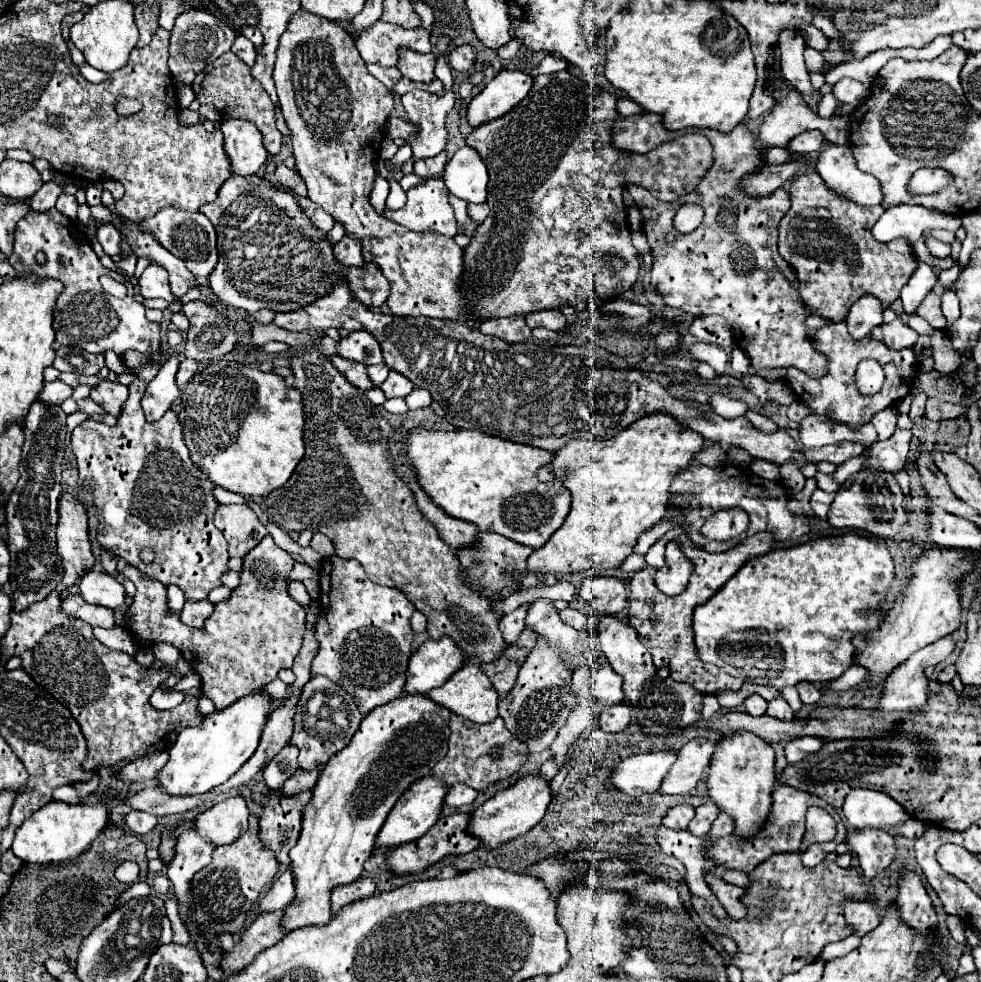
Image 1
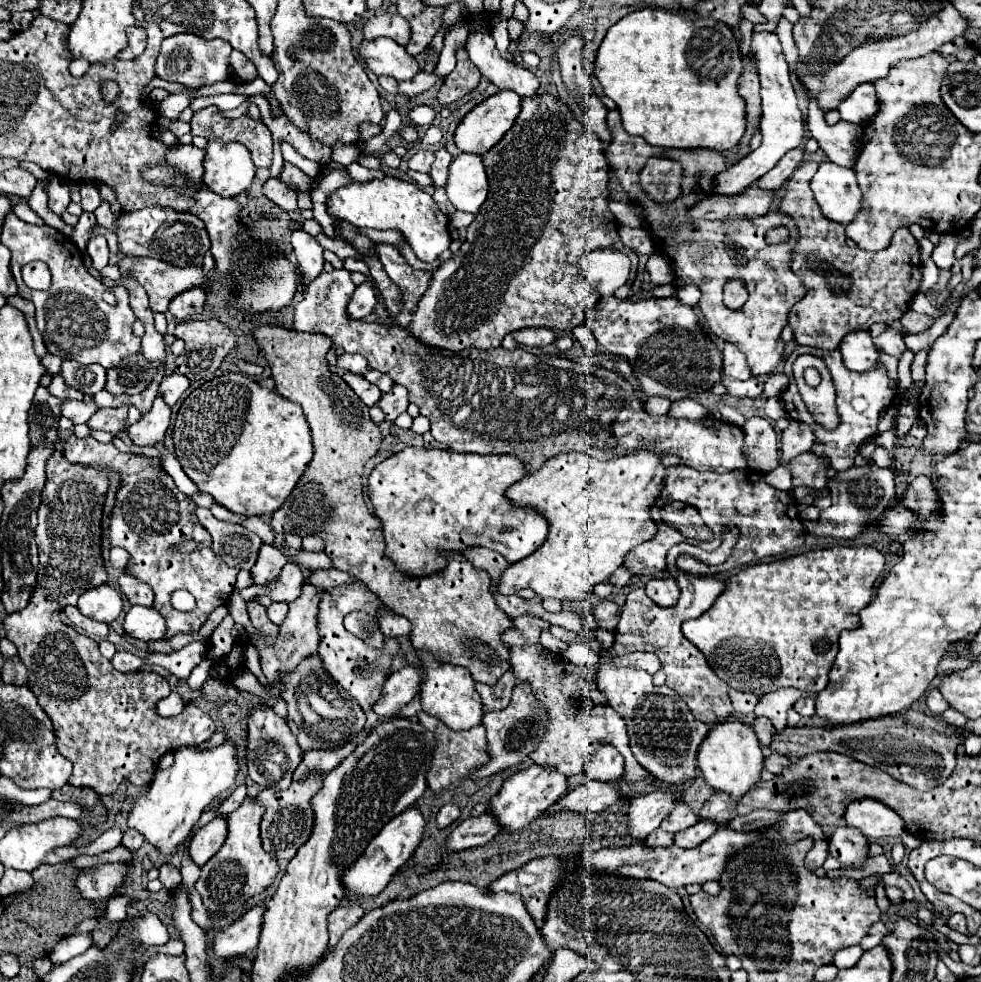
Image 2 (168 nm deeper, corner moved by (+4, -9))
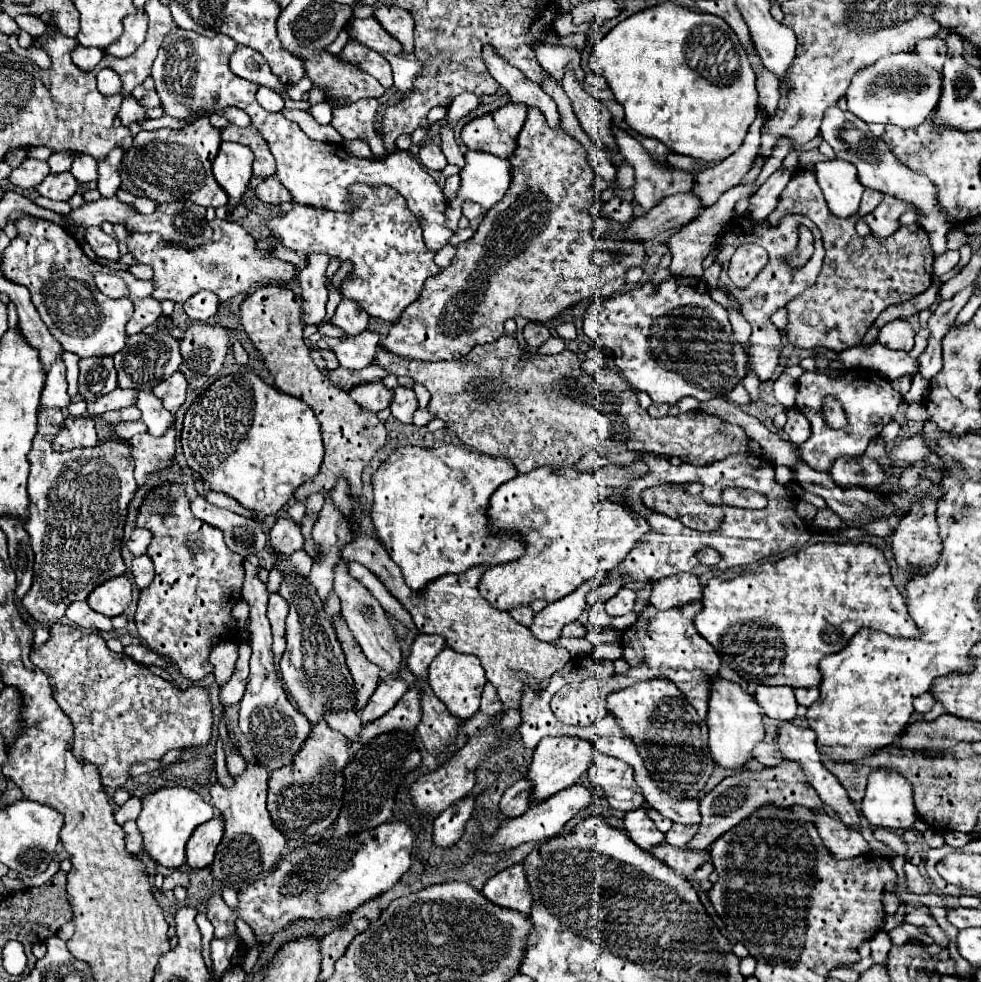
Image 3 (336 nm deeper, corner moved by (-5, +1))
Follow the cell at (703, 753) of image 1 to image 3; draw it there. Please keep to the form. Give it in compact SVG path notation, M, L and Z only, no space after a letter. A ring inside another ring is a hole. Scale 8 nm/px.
M642 805L634 811L628 811L624 817L624 827L628 837L642 849L650 849L650 845L658 845L658 841L664 841L664 833L658 831L654 821L648 817L650 805Z

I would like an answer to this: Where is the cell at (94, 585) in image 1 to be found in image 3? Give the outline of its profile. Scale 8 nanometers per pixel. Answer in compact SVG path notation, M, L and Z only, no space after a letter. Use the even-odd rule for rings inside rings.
M124 575L108 579L100 587L96 587L88 597L88 605L106 617L122 615L124 609L130 605L130 601L132 601L132 585Z

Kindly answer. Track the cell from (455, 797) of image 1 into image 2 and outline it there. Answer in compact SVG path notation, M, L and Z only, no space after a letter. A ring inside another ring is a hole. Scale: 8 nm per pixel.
M441 807L439 815L437 815L437 827L439 829L449 827L457 817L459 817L459 807Z

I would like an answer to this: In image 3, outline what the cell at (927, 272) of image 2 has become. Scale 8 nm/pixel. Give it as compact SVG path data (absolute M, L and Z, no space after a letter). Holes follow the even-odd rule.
M838 107L826 109L824 121L820 127L820 135L824 137L824 141L830 143L830 147L834 149L838 159L844 159L844 161L850 161L852 165L856 165L858 179L862 179L864 187L894 193L896 197L902 197L904 201L910 201L912 205L916 205L918 207L918 223L922 225L922 229L926 229L926 233L932 241L932 251L936 255L942 255L946 251L946 235L950 229L954 229L954 223L946 221L946 217L942 213L938 213L936 189L934 189L932 181L928 181L928 177L910 173L910 169L906 169L902 163L898 163L896 157L890 153L888 145L878 141L878 137L874 137L870 133L868 125L862 119L854 117L850 111L842 111Z

